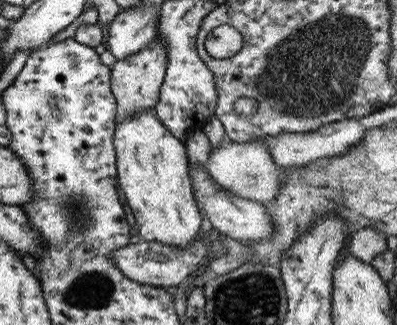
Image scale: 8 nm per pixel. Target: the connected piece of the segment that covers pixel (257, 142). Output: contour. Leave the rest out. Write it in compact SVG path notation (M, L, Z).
M260 138L248 142L220 142L220 145L210 149L205 167L209 177L221 189L258 204L266 203L276 195L276 189L280 185L280 175L282 175L282 169L276 169L272 157L266 151L266 145Z

